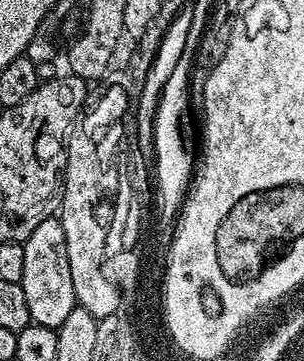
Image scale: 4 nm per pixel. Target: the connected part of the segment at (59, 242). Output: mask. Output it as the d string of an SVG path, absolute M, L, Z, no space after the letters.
M55 215L44 217L37 227L33 227L22 246L25 251L25 271L21 284L25 291L25 303L29 303L29 315L34 324L58 330L59 325L65 323L69 311L77 308L60 218Z

